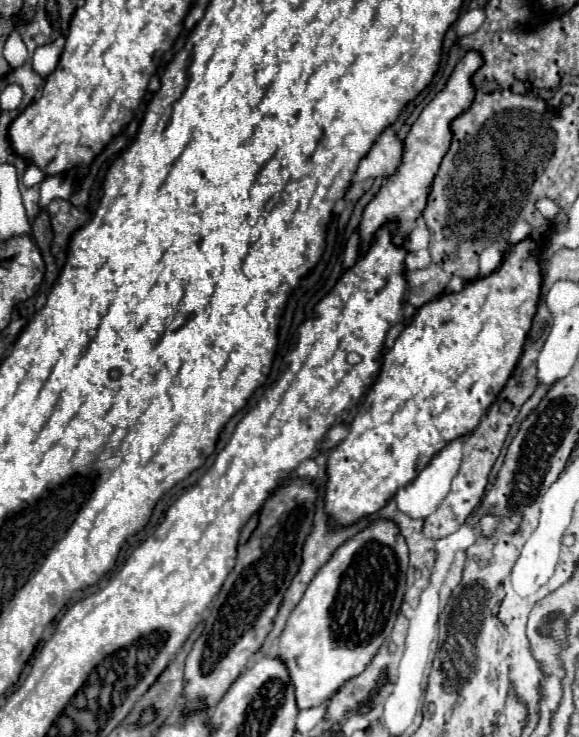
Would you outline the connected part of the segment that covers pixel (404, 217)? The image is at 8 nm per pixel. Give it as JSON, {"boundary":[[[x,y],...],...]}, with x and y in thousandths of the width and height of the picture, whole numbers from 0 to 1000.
{"boundary":[[[808,69],[798,83],[788,88],[777,110],[770,113],[770,118],[732,145],[732,151],[725,153],[725,159],[718,161],[718,167],[708,172],[708,180],[698,191],[698,210],[694,218],[687,224],[687,229],[680,232],[680,237],[660,251],[660,256],[653,259],[653,265],[636,275],[636,281],[629,284],[629,294],[622,303],[622,319],[625,319],[625,341],[636,338],[636,332],[646,324],[646,316],[653,308],[660,308],[667,300],[687,300],[691,308],[680,316],[680,330],[694,332],[694,324],[701,319],[708,319],[708,313],[718,305],[718,297],[729,292],[732,281],[736,281],[736,265],[743,259],[746,243],[756,232],[756,224],[763,218],[763,213],[770,210],[774,199],[777,199],[777,164],[784,159],[791,159],[798,151],[805,151],[819,134],[819,121],[812,115],[812,104],[815,99],[832,88],[832,80],[822,69]]]}

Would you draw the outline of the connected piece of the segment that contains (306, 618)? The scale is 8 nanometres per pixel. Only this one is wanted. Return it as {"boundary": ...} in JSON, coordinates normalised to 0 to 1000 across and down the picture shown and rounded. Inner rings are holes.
{"boundary":[[[649,704],[618,726],[591,737],[573,750],[573,758],[546,777],[546,786],[539,786],[539,791],[532,794],[522,815],[511,821],[487,856],[480,883],[480,891],[501,910],[501,921],[511,935],[511,954],[518,962],[553,957],[563,946],[577,943],[584,932],[591,932],[601,921],[622,916],[632,908],[632,902],[680,851],[687,824],[698,810],[701,775],[705,742],[687,712],[677,710],[677,704]]]}

